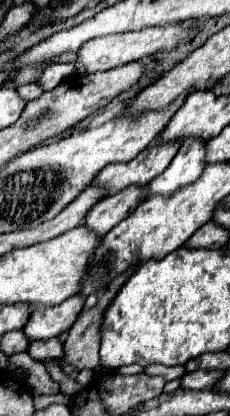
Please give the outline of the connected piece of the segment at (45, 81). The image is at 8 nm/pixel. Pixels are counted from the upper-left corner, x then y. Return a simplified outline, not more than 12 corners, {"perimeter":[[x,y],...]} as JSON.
{"perimeter":[[68,64],[44,68],[36,82],[48,92],[68,78]]}

